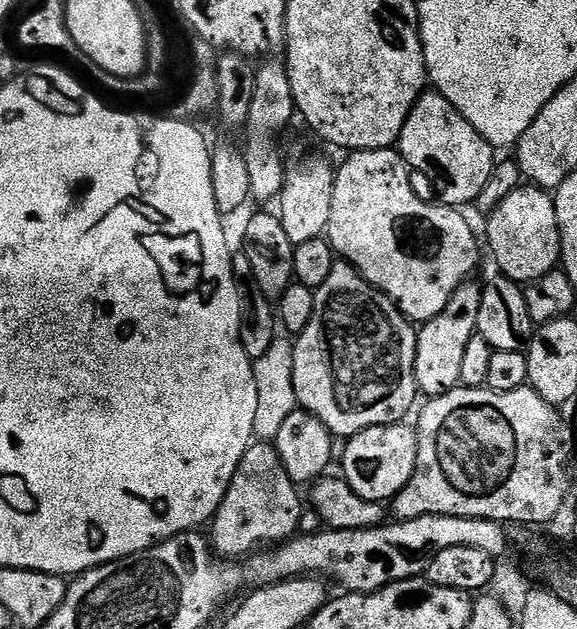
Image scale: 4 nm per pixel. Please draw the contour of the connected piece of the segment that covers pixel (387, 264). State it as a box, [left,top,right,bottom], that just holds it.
[325,147,479,322]

